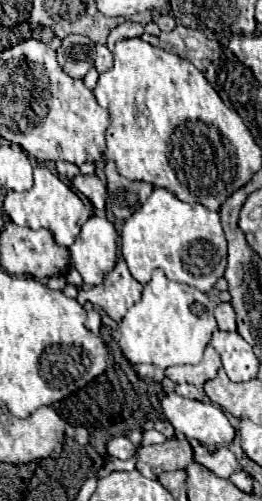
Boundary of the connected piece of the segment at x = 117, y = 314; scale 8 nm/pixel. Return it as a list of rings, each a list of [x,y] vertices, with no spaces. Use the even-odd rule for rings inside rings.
[[[118,256],[116,266],[104,274],[102,284],[90,288],[80,288],[77,296],[78,302],[83,306],[86,302],[92,302],[94,306],[100,306],[112,320],[120,322],[134,302],[138,302],[142,294],[142,284],[132,278],[130,270],[126,270],[126,262],[122,262],[122,256]]]

